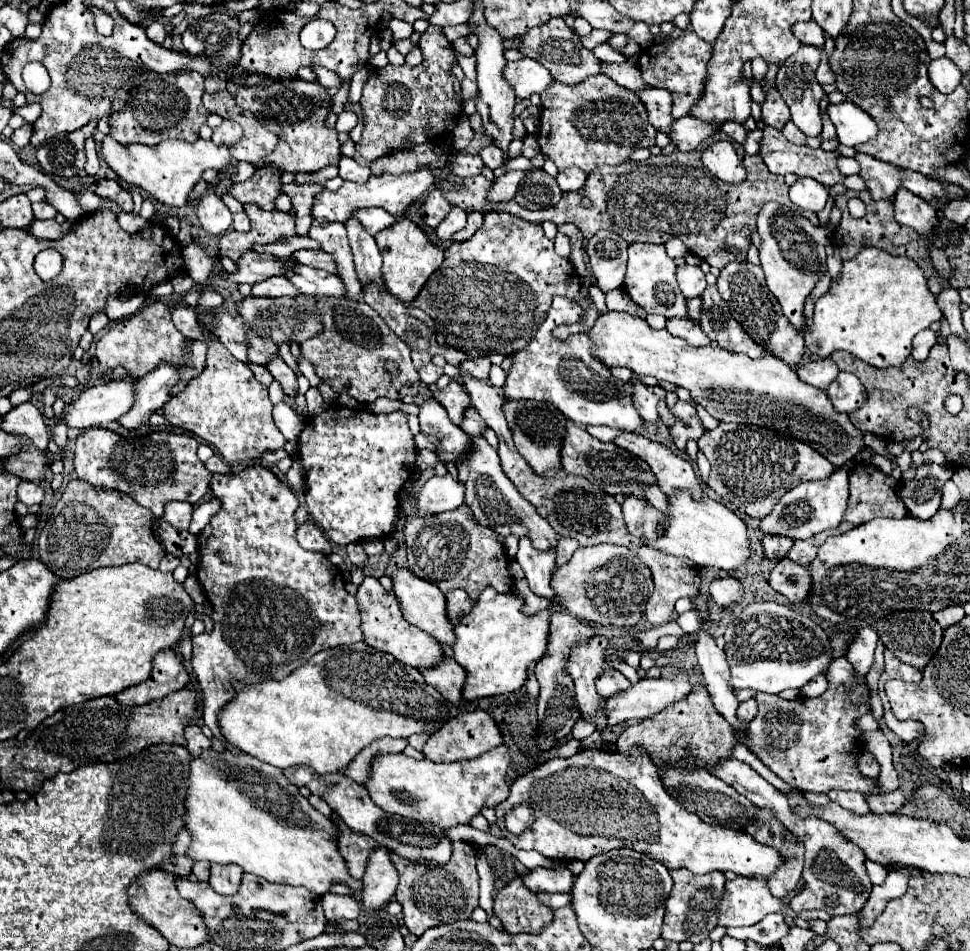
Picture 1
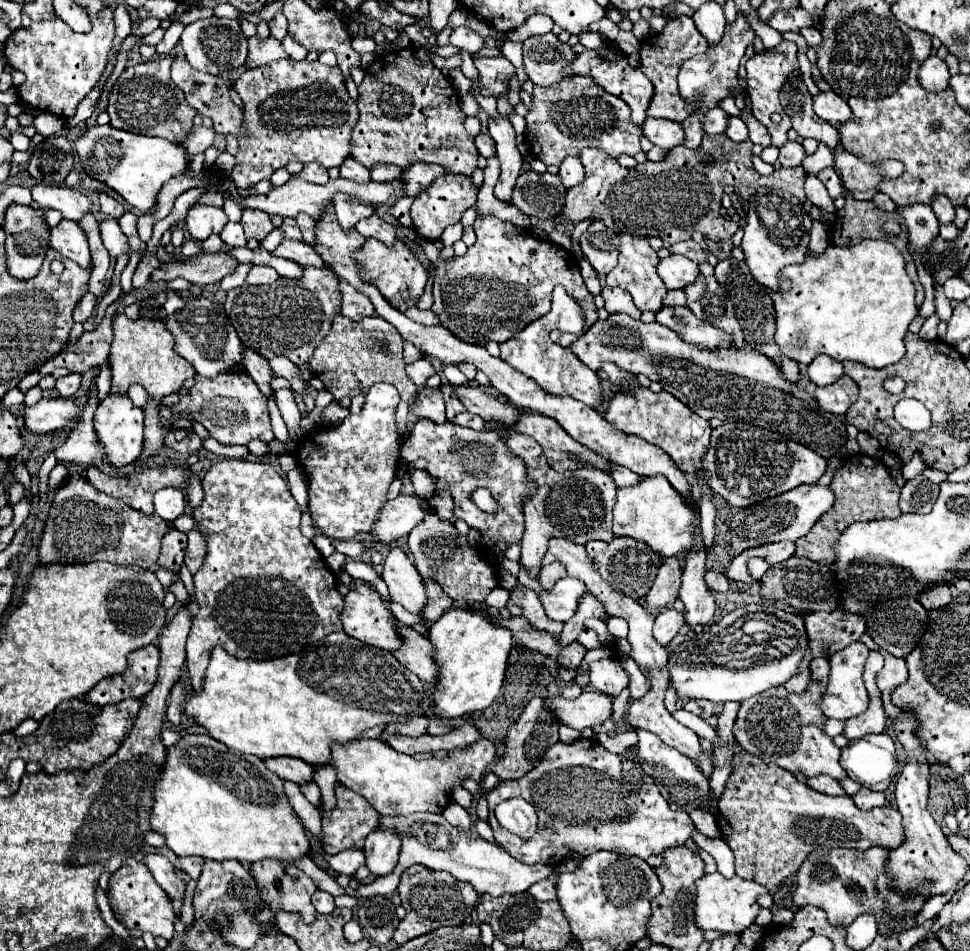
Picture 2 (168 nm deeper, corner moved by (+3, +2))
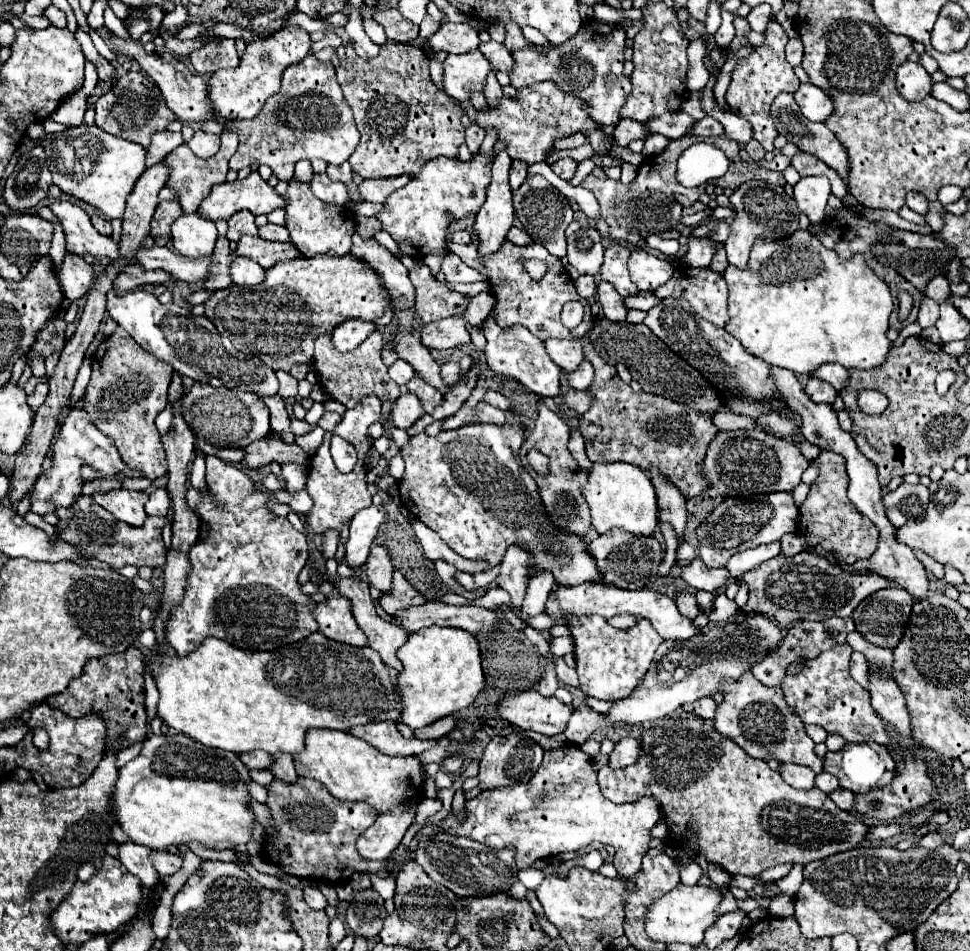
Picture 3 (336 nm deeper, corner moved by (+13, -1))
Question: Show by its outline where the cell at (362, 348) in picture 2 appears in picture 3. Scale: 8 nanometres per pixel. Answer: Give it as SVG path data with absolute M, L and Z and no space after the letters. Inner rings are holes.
M372 332L366 342L362 342L356 350L352 350L350 354L342 354L338 350L334 350L330 336L322 336L316 340L316 354L314 354L314 364L316 364L316 372L320 378L320 384L326 388L326 392L338 400L340 404L344 404L346 408L354 408L364 396L368 394L376 394L382 402L386 400L394 400L398 398L400 390L394 382L390 382L388 374L386 374L386 364L380 358L380 352L384 348L384 336L380 332Z

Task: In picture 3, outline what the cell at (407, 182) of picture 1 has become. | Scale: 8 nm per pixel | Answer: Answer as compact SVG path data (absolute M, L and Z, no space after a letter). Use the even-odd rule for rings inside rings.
M254 170L246 178L234 182L222 182L210 188L210 194L198 206L198 214L206 220L228 220L234 212L252 210L252 214L268 214L274 208L284 206L284 196L278 196L268 182Z

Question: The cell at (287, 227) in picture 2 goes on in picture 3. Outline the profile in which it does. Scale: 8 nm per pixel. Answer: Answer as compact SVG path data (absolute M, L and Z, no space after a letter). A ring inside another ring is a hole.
M266 224L266 226L260 228L258 234L264 240L282 240L282 242L288 240L288 230L284 226L278 226L278 224Z

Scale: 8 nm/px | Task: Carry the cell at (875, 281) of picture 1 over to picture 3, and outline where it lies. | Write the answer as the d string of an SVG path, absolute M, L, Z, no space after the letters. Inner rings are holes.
M796 230L794 234L790 234L790 238L784 240L762 240L756 238L752 252L750 252L750 260L748 266L744 270L736 268L736 266L728 266L724 272L724 280L728 284L728 322L724 326L724 330L728 334L732 334L734 338L738 338L742 342L742 346L756 358L762 358L764 362L768 362L770 366L778 366L778 368L786 368L792 370L794 374L814 374L822 364L828 362L838 362L844 368L858 368L858 370L868 370L874 366L880 366L886 360L886 354L890 352L890 342L886 338L888 332L888 318L894 310L894 302L892 302L892 294L886 286L886 282L882 278L878 278L866 264L864 258L858 254L852 260L842 260L834 250L826 248L816 234L808 232L808 230Z

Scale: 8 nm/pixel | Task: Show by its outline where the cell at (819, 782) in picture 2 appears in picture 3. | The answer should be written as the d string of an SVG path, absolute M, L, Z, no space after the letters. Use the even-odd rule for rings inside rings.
M784 762L780 764L780 776L792 786L792 788L802 788L802 790L810 790L814 788L814 772L806 766L798 766L798 764L790 764Z

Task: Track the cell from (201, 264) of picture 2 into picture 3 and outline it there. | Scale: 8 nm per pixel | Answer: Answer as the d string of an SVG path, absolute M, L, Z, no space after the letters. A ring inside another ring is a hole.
M138 264L134 266L124 266L118 276L112 282L112 288L116 290L116 294L124 294L128 290L134 290L142 284L164 284L174 280L172 276L168 276L164 270L154 270L154 272L146 272L142 270Z

